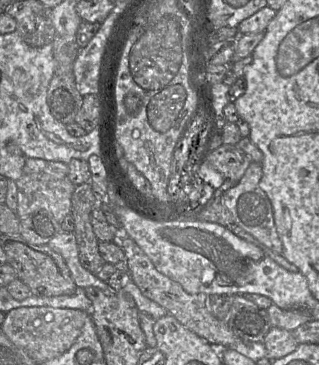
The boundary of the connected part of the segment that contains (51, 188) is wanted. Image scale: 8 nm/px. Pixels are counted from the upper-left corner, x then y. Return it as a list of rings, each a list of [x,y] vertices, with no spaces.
[[[29,158],[23,167],[21,177],[16,181],[17,185],[17,210],[19,219],[34,212],[44,210],[52,214],[53,218],[61,223],[71,213],[71,197],[74,184],[68,176],[68,164],[57,161],[47,161],[39,158]]]

